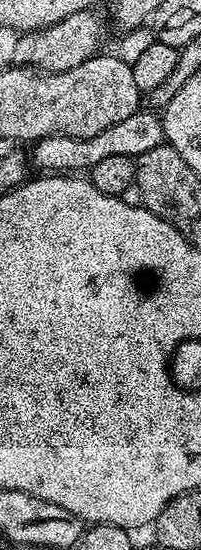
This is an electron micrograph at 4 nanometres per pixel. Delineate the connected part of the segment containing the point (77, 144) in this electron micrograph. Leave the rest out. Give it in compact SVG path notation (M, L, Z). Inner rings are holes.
M141 108L126 119L111 124L111 128L103 128L103 132L95 132L95 136L90 138L68 138L58 134L50 138L38 138L31 146L33 150L31 162L36 169L38 166L41 169L38 171L41 172L89 172L107 156L138 158L143 152L150 151L163 143L164 130L160 115L156 111Z

